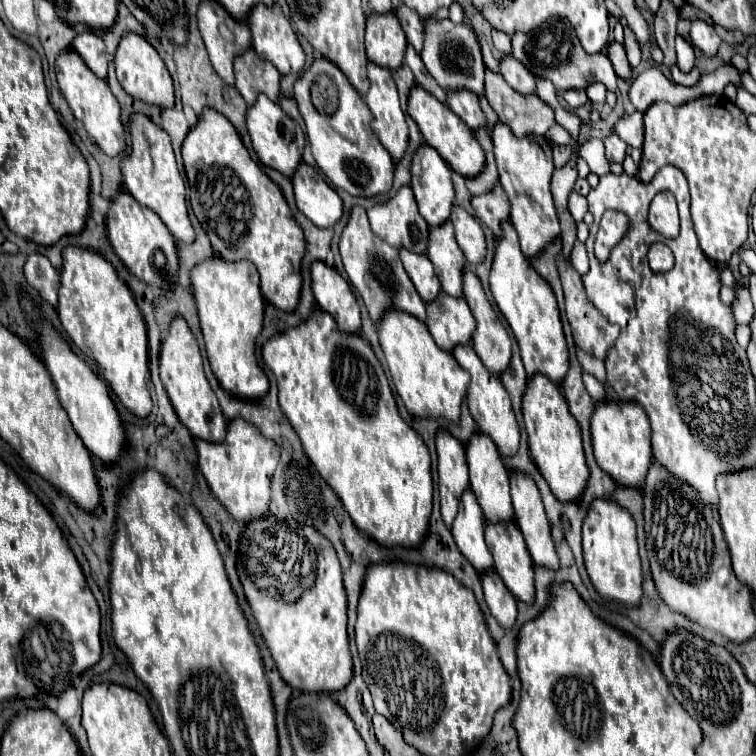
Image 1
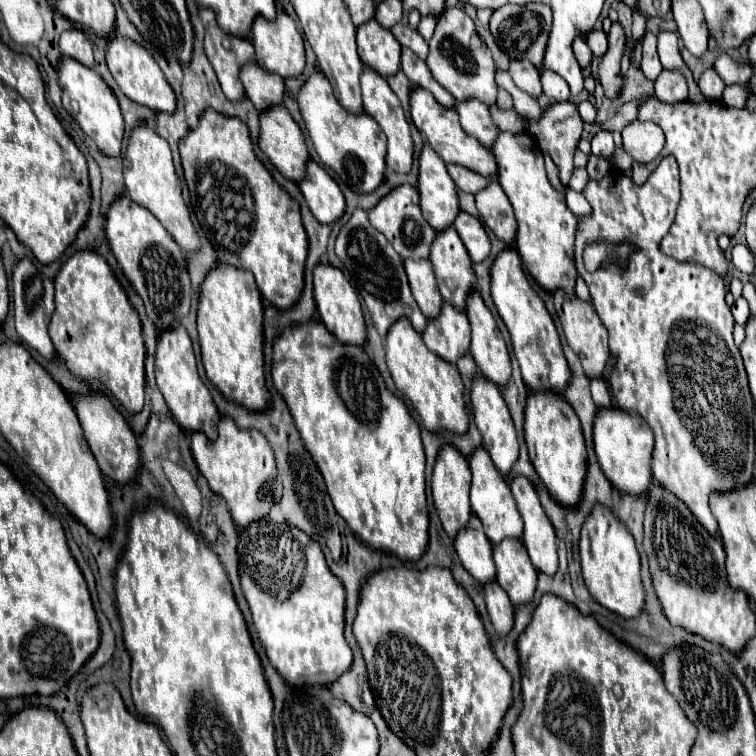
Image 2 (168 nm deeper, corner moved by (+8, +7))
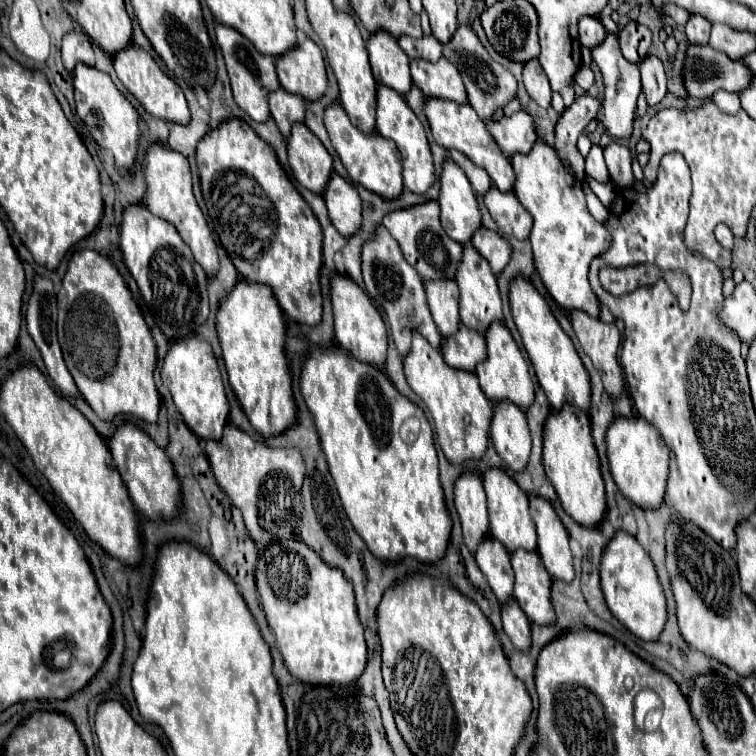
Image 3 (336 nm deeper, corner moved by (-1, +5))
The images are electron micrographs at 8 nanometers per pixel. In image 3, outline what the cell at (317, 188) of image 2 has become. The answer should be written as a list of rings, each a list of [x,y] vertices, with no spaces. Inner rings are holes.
[[[332,173],[322,193],[332,225],[344,235],[354,235],[362,225],[362,201],[354,187],[350,187],[338,173]]]

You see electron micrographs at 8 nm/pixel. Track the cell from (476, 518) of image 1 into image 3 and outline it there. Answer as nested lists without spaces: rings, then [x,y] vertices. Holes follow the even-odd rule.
[[[486,537],[478,545],[474,557],[500,603],[508,601],[512,597],[512,567],[510,553],[504,549],[504,545]]]

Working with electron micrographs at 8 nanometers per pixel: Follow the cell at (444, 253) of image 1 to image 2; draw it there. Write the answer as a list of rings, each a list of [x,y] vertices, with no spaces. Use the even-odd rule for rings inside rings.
[[[453,227],[437,235],[429,261],[433,263],[443,301],[465,311],[465,301],[477,289],[477,279],[471,257]]]

